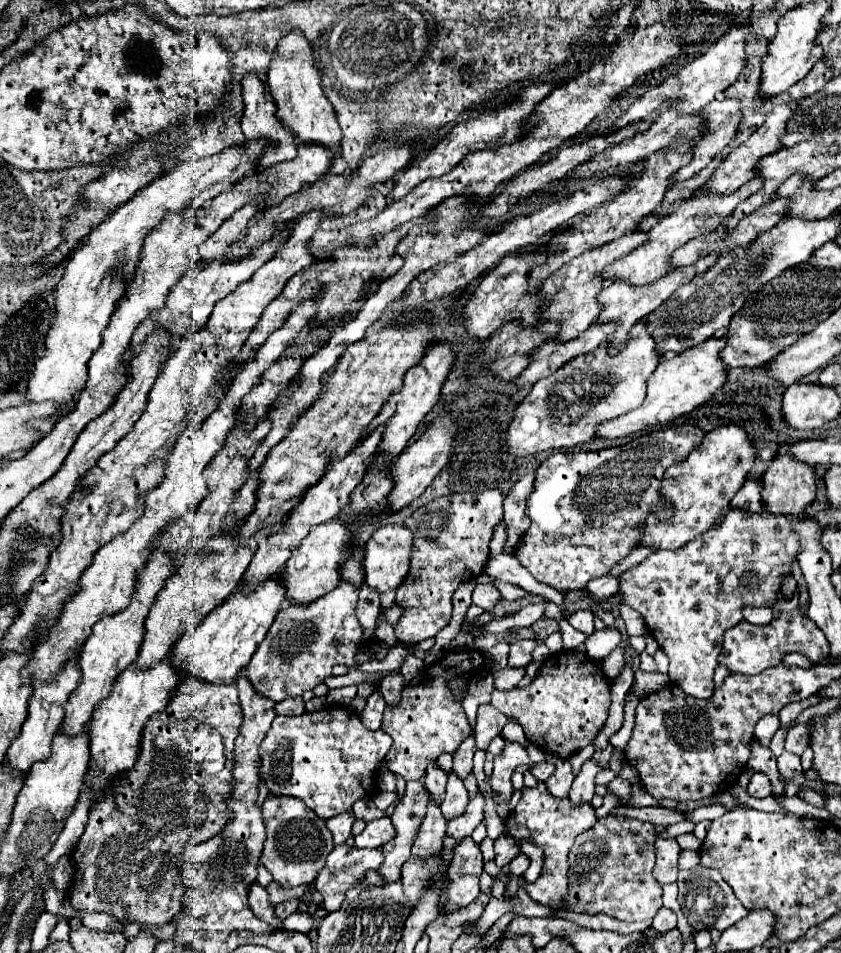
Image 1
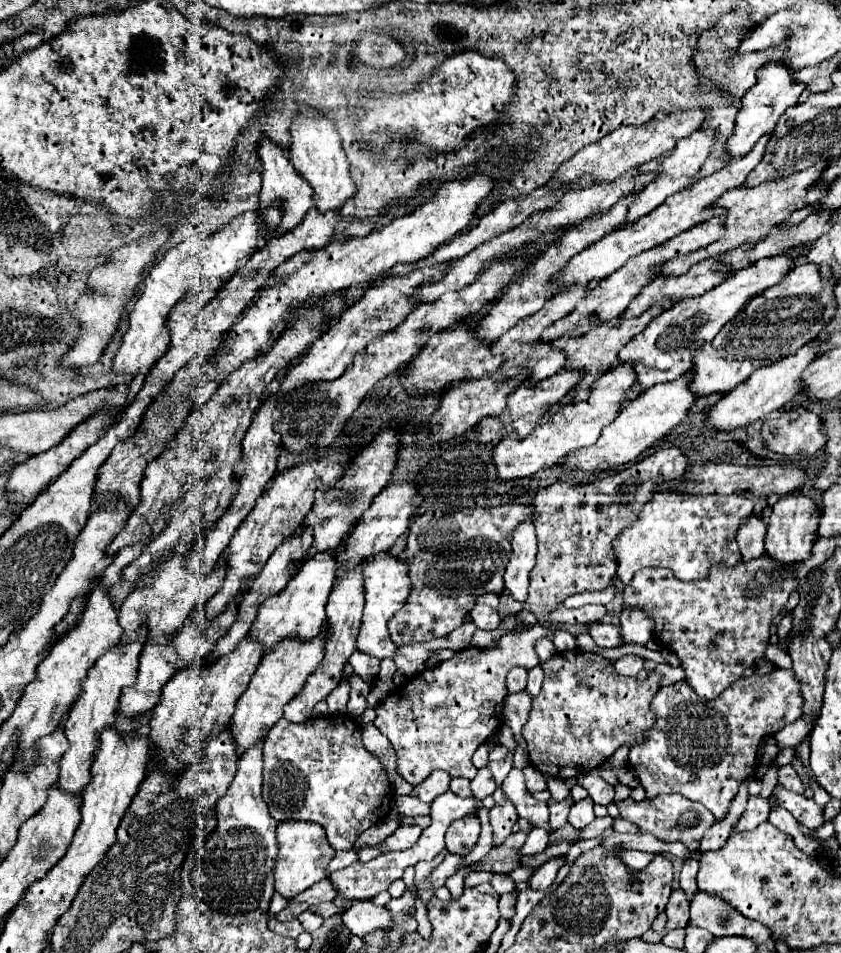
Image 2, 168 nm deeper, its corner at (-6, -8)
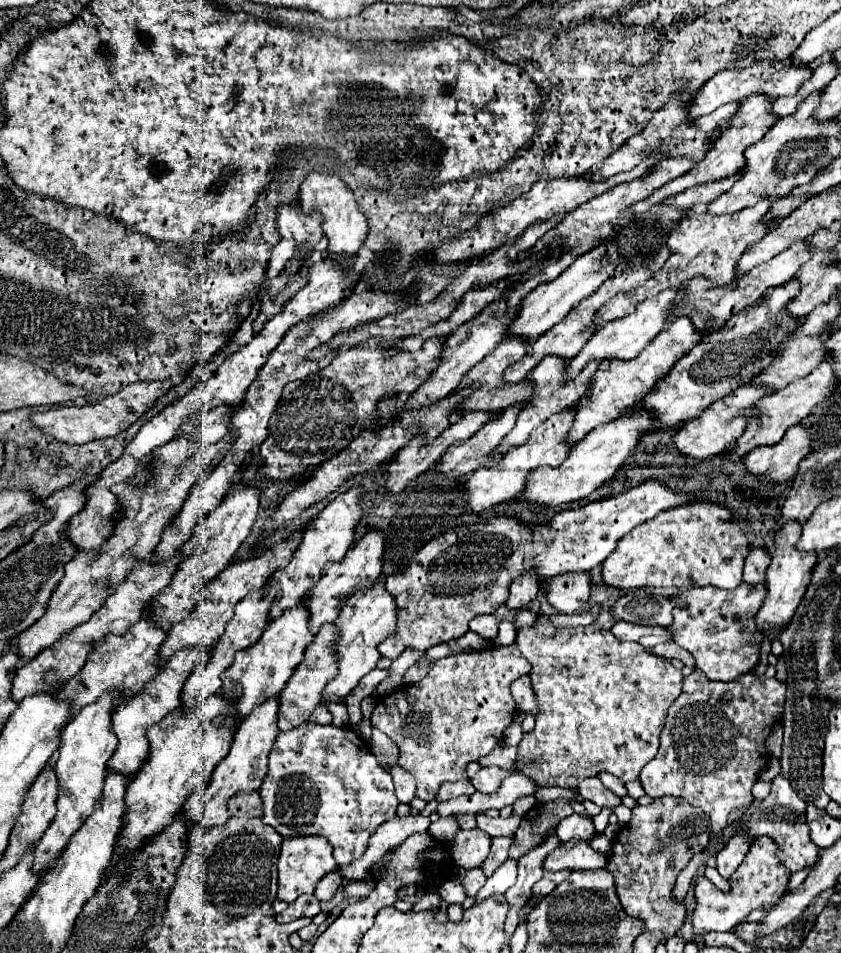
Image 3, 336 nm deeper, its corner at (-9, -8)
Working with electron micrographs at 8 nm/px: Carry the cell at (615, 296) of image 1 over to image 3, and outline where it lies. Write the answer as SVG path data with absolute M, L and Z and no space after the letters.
M545 357L533 371L529 371L527 379L533 383L533 395L527 401L527 405L521 409L521 413L517 415L517 429L523 429L525 435L531 433L531 429L535 429L537 425L541 425L545 419L549 419L555 413L561 413L563 409L569 409L575 405L575 401L579 401L579 397L583 397L583 393L587 393L587 385L591 383L591 375L599 369L599 361L591 361L591 365L587 365L587 369L583 369L583 373L569 383L563 383L563 367L565 361L559 361L559 357Z

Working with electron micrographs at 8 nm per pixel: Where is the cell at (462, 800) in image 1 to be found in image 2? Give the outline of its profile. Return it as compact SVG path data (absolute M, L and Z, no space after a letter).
M466 815L462 819L452 821L446 831L446 849L450 853L468 853L476 843L480 833L480 821L476 815Z

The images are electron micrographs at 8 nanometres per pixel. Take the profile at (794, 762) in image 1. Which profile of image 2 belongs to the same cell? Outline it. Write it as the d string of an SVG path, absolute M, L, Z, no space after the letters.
M784 765L784 767L780 767L780 771L778 771L778 781L780 781L786 789L792 789L792 791L798 791L798 793L804 791L802 779L800 779L800 775L796 773L794 765Z

